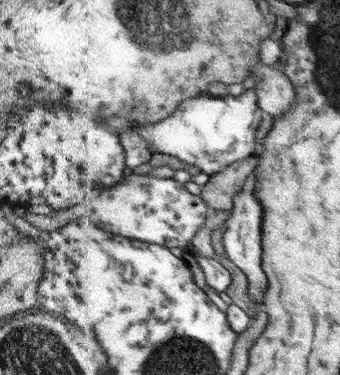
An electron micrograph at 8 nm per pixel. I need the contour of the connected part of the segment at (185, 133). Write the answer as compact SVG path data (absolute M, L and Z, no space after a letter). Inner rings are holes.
M254 88L241 96L213 97L207 93L187 99L172 117L162 123L142 126L142 136L158 146L158 152L178 157L185 164L215 175L236 162L255 156L258 130L265 117L265 111L258 106L258 94Z

